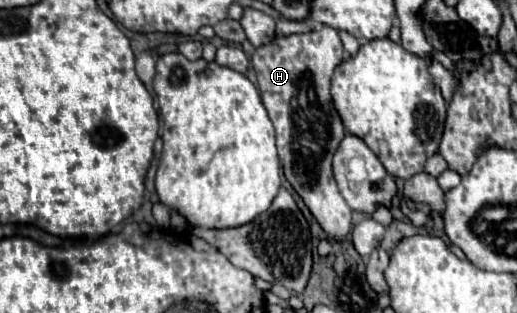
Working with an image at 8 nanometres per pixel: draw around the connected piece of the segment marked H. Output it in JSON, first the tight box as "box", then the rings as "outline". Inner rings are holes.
{"box":[251,25,353,239],"outline":[[[327,25],[309,33],[275,37],[251,57],[263,105],[277,131],[277,151],[283,173],[331,239],[347,239],[353,213],[337,189],[331,167],[331,159],[345,137],[345,127],[333,107],[329,81],[335,67],[345,59],[347,53],[337,31]]]}

